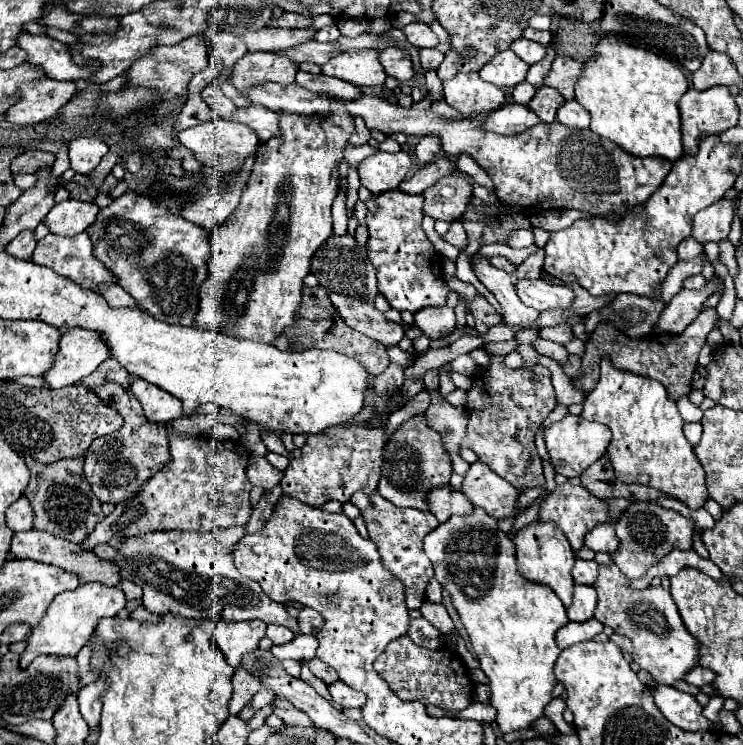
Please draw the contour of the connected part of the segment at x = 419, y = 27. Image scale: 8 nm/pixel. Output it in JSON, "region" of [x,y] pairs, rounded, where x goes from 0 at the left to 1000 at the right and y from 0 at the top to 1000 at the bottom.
{"region":[[[560,28],[560,31],[546,34],[541,42],[544,42],[546,52],[549,52],[555,60],[565,63],[565,66],[568,66],[568,63],[587,63],[587,60],[590,60],[587,47],[579,42],[579,36],[576,36],[573,31]]]}

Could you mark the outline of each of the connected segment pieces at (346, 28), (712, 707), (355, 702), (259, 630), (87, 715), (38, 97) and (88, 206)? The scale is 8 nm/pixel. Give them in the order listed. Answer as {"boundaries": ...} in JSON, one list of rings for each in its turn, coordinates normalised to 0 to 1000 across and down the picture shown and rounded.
{"boundaries":[[[[458,26],[452,31],[452,36],[458,39],[458,44],[463,50],[482,50],[493,42],[493,34],[495,34],[495,26]]],[[[961,933],[961,936],[956,936],[956,944],[948,949],[948,960],[965,973],[969,972],[968,956],[972,952],[972,946],[974,946],[974,938],[966,936],[966,933]]],[[[460,914],[447,917],[447,919],[441,922],[441,928],[444,928],[447,938],[450,938],[458,949],[490,949],[490,944],[493,944],[493,933],[490,933],[490,930],[485,930],[485,928],[479,928],[479,925],[468,922],[468,919],[460,917]]],[[[293,834],[291,836],[291,863],[301,877],[304,887],[318,898],[323,895],[323,885],[334,874],[345,874],[350,858],[355,855],[358,839],[345,834]]],[[[135,909],[105,930],[108,957],[118,968],[121,979],[135,970],[135,933],[140,933],[143,925],[145,925],[145,914],[140,909]]],[[[62,103],[30,114],[27,122],[30,130],[8,149],[8,160],[27,170],[43,170],[75,154],[75,149],[102,125],[102,111]]],[[[89,267],[70,278],[70,283],[59,294],[59,299],[67,305],[70,313],[97,318],[97,315],[110,313],[118,302],[124,302],[132,283],[135,283],[135,278],[129,272]]]]}

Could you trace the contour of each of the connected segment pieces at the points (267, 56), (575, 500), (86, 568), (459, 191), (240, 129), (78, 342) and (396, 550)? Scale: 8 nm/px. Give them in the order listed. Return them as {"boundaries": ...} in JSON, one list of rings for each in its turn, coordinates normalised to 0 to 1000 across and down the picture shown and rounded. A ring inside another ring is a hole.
{"boundaries":[[[[331,71],[326,79],[318,82],[315,98],[310,111],[318,119],[336,117],[342,111],[355,109],[374,109],[374,111],[396,111],[396,101],[401,95],[401,85],[393,85],[380,71]]],[[[759,648],[756,654],[748,651],[748,656],[729,672],[727,689],[724,689],[724,699],[732,699],[732,702],[743,699],[743,702],[748,702],[759,713],[759,718],[764,721],[773,742],[778,742],[786,734],[786,718],[789,718],[789,713],[799,710],[802,705],[824,699],[824,694],[821,694],[821,681],[818,681],[816,672],[799,667],[797,662],[791,662],[781,651]]],[[[40,710],[40,713],[30,713],[30,715],[22,715],[16,721],[16,734],[13,734],[16,745],[24,748],[24,750],[43,750],[43,753],[57,753],[57,756],[65,756],[65,758],[78,758],[94,769],[102,769],[110,780],[132,780],[132,783],[140,783],[140,785],[151,785],[156,788],[164,774],[162,774],[162,766],[156,761],[156,756],[151,753],[140,753],[135,748],[129,748],[124,740],[113,740],[108,737],[105,732],[100,729],[92,729],[89,723],[81,723],[70,715],[59,715],[59,713],[51,713],[51,710]]],[[[598,238],[568,262],[573,289],[595,297],[614,297],[635,264],[635,248],[622,238]]],[[[288,157],[277,165],[266,165],[264,170],[253,170],[248,176],[242,176],[240,184],[242,184],[245,195],[250,195],[269,219],[283,219],[288,224],[296,224],[299,230],[323,227],[328,213],[336,205],[342,205],[347,197],[347,181],[342,176],[336,176],[334,168],[318,165],[310,160],[299,160],[299,157]]],[[[100,439],[97,444],[89,444],[83,450],[81,471],[73,482],[70,495],[59,503],[59,511],[67,522],[102,517],[145,479],[148,479],[145,463],[140,460],[132,444]]],[[[479,662],[471,670],[490,694],[490,702],[495,707],[498,715],[498,726],[509,734],[511,748],[517,761],[536,777],[544,780],[544,796],[546,796],[546,812],[552,817],[563,817],[571,807],[571,796],[573,796],[573,785],[584,772],[581,756],[573,748],[571,737],[568,737],[568,723],[590,707],[590,697],[579,689],[579,686],[560,686],[560,683],[538,683],[533,678],[528,678],[525,672],[520,672],[517,667],[511,667],[511,662],[501,662],[501,664],[490,664],[490,662]]]]}

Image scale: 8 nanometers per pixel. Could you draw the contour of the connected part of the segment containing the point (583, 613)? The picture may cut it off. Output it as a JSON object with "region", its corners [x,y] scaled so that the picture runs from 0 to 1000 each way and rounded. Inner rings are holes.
{"region":[[[775,785],[773,788],[773,807],[762,817],[767,834],[791,834],[791,831],[797,831],[802,809],[805,809],[805,801],[802,801],[799,788]]]}

